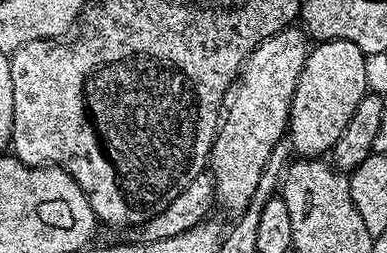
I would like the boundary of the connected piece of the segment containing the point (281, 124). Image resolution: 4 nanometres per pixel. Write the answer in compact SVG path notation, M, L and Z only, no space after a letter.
M290 26L279 30L279 34L271 34L271 38L259 42L259 46L255 46L252 54L245 59L245 65L242 66L228 97L223 119L217 129L217 137L213 139L213 148L209 151L207 165L213 177L216 203L220 207L222 204L233 214L244 211L251 200L251 194L255 194L255 186L259 186L263 166L267 166L267 158L271 158L271 150L275 150L275 146L286 135L291 98L295 98L295 86L299 82L299 74L303 74L303 66L307 62L310 51L311 44L306 33L300 27Z

